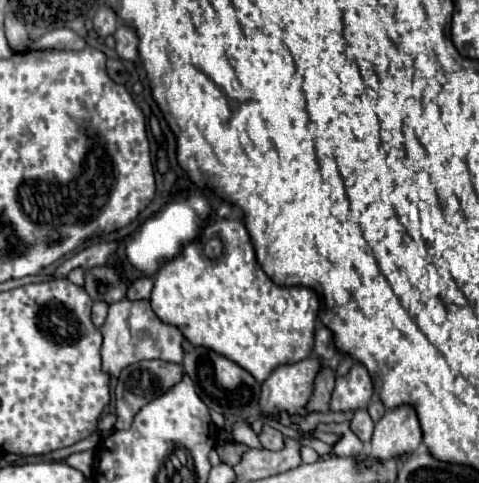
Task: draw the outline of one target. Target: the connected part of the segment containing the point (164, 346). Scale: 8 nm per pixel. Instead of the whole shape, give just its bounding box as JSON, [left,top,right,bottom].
[100,300,182,378]

